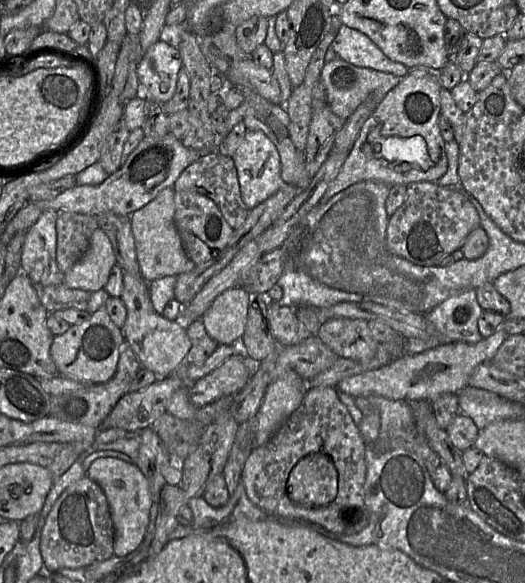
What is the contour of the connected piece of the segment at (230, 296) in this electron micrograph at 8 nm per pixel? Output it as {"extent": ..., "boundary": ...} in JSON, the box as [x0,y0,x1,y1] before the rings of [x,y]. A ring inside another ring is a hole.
{"extent":[202,287,251,345],"boundary":[[[244,287],[228,289],[202,315],[208,334],[219,345],[233,345],[243,337],[251,296]]]}

